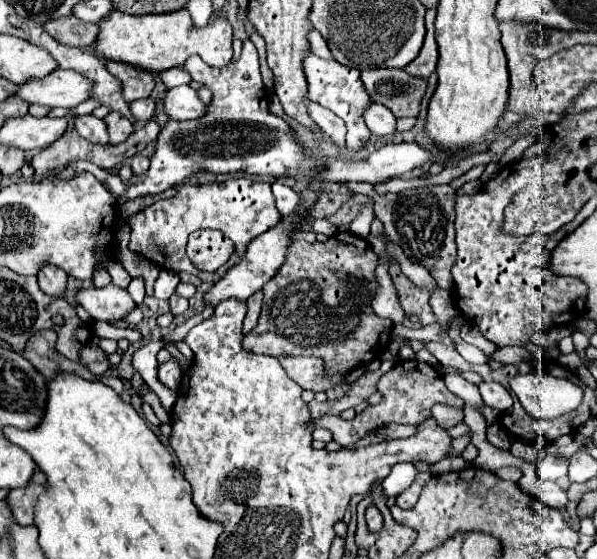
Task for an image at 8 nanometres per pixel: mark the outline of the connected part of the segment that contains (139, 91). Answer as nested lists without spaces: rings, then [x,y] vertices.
[[[107,62],[107,70],[121,80],[123,98],[127,102],[133,102],[137,98],[147,98],[155,86],[155,74],[149,74],[147,70],[137,70],[137,66],[129,66],[123,62]]]

